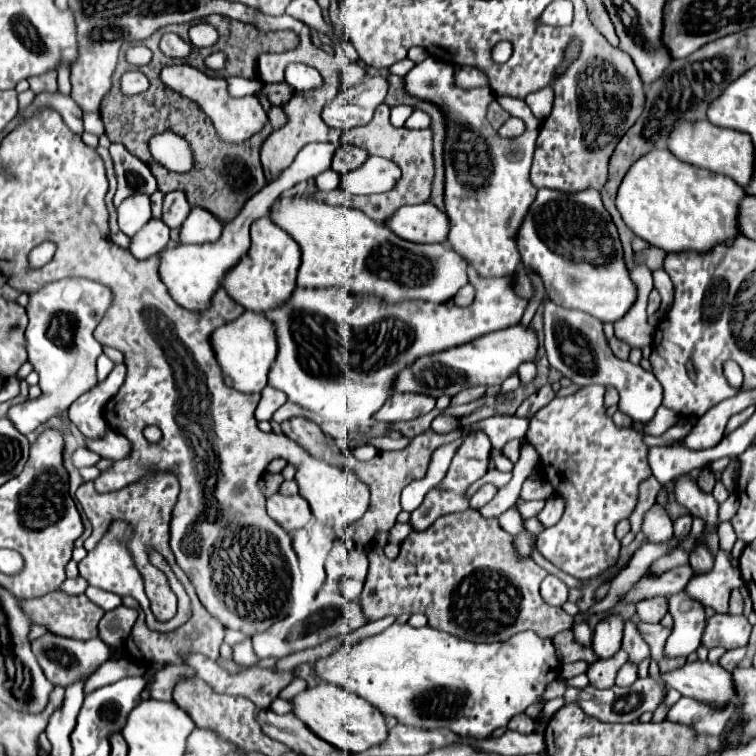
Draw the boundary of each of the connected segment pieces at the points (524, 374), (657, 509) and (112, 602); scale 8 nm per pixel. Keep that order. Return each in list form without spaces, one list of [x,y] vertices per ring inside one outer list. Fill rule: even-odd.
[[[523,363],[518,369],[518,375],[522,385],[531,382],[537,373],[535,363]]]
[[[654,503],[642,521],[642,533],[650,543],[670,543],[672,541],[672,521],[666,515],[666,509]]]
[[[88,587],[86,589],[86,597],[90,601],[94,601],[98,607],[102,609],[114,609],[118,605],[118,597],[112,595],[112,593],[104,593],[102,589],[96,589],[96,587]]]

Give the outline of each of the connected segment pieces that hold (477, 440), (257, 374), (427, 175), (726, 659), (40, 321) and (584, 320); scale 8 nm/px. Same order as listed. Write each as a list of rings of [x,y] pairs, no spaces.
[[[470,431],[466,435],[466,439],[458,447],[458,451],[456,451],[456,455],[454,455],[454,459],[450,463],[450,469],[448,469],[446,477],[436,487],[432,487],[426,493],[424,503],[416,511],[412,511],[410,521],[408,521],[412,525],[412,531],[426,531],[438,517],[448,515],[448,513],[460,513],[460,511],[470,509],[470,499],[466,497],[466,491],[468,491],[468,487],[474,481],[478,481],[480,477],[486,475],[490,449],[492,449],[492,445],[490,445],[490,439],[488,439],[488,435],[484,431]]]
[[[244,311],[238,319],[218,327],[212,333],[212,349],[222,369],[224,383],[242,393],[260,393],[266,387],[266,375],[276,359],[276,339],[272,323],[254,311]]]
[[[380,105],[372,117],[372,121],[368,125],[362,125],[362,127],[354,127],[354,129],[348,129],[344,133],[344,141],[346,143],[352,143],[352,145],[358,145],[358,147],[368,147],[368,151],[372,155],[378,155],[378,157],[386,157],[386,159],[392,159],[400,169],[402,169],[402,177],[400,181],[386,193],[380,193],[380,195],[366,195],[366,197],[352,197],[348,195],[346,191],[340,191],[334,189],[334,191],[320,191],[316,193],[314,197],[316,199],[322,199],[330,205],[348,205],[348,207],[354,207],[354,209],[360,209],[364,211],[370,219],[382,223],[384,219],[388,219],[388,215],[392,215],[392,211],[400,209],[402,205],[416,205],[416,203],[426,203],[428,197],[430,197],[430,183],[432,183],[432,177],[434,177],[434,163],[432,163],[432,133],[430,129],[424,129],[424,131],[412,131],[412,129],[406,129],[406,127],[392,127],[390,125],[390,107],[388,105]]]
[[[734,649],[734,651],[726,651],[722,657],[720,657],[720,665],[726,669],[726,671],[732,671],[738,663],[740,663],[740,659],[744,657],[744,653],[746,653],[746,649]]]
[[[74,277],[48,283],[30,293],[26,305],[30,319],[26,329],[28,361],[40,375],[42,395],[8,409],[6,417],[22,435],[28,435],[28,431],[34,431],[34,427],[40,427],[46,419],[66,411],[80,395],[96,385],[96,359],[102,355],[102,345],[94,337],[94,329],[108,309],[110,299],[108,287]]]
[[[546,297],[542,299],[544,305],[544,347],[548,361],[554,369],[558,369],[564,377],[572,379],[576,385],[612,385],[620,393],[620,411],[626,413],[634,423],[646,425],[656,415],[656,409],[662,405],[662,387],[658,379],[644,371],[640,365],[632,365],[628,361],[620,361],[612,355],[608,347],[608,339],[602,331],[602,321],[592,319],[574,309],[564,309]]]

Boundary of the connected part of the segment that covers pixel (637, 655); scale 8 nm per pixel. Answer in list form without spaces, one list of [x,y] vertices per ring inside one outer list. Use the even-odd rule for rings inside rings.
[[[636,615],[626,621],[626,627],[624,627],[624,641],[622,641],[622,649],[630,655],[630,661],[632,661],[632,663],[640,663],[644,657],[650,655],[648,643],[642,639],[642,635],[640,635],[636,623],[638,623]]]

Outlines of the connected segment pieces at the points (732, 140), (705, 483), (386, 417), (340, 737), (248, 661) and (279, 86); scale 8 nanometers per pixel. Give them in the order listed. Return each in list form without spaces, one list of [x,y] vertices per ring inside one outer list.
[[[688,121],[668,135],[668,149],[684,163],[732,177],[740,187],[746,187],[752,179],[754,147],[746,133],[734,129],[720,129],[710,121]]]
[[[704,465],[704,469],[702,469],[702,471],[700,471],[700,475],[698,475],[698,485],[700,485],[700,489],[710,493],[710,491],[714,489],[714,483],[716,483],[714,473],[710,471],[710,467],[708,467],[708,465]]]
[[[392,395],[384,407],[380,407],[374,415],[374,419],[384,421],[384,423],[394,423],[394,421],[410,421],[420,415],[426,415],[432,411],[436,405],[436,399],[428,395]]]
[[[318,683],[316,687],[308,687],[302,693],[298,693],[290,703],[292,703],[292,713],[302,723],[306,723],[314,735],[348,753],[362,753],[374,745],[380,745],[388,735],[384,715],[376,707],[368,705],[362,697],[338,685]]]
[[[244,639],[240,643],[236,643],[234,647],[234,661],[240,663],[240,665],[254,665],[256,663],[256,657],[254,657],[254,651],[252,651],[252,643],[250,639]]]
[[[270,83],[270,85],[264,85],[260,93],[268,95],[272,105],[280,105],[282,107],[284,103],[288,103],[288,99],[292,97],[294,89],[288,83]]]

